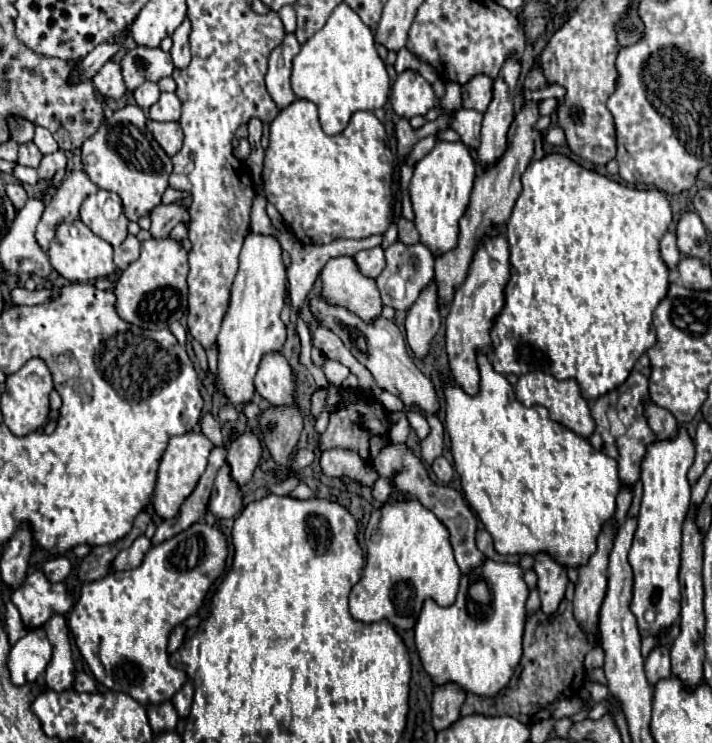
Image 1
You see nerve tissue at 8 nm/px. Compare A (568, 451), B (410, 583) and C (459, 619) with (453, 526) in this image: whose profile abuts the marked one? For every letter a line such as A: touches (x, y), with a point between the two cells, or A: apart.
A: touches (469, 505)
B: touches (438, 519)
C: touches (474, 568)

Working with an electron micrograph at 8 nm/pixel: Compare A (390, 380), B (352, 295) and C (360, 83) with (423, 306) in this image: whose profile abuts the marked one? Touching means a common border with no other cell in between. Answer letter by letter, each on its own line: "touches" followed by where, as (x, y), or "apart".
A: touches (407, 345)
B: apart
C: apart

